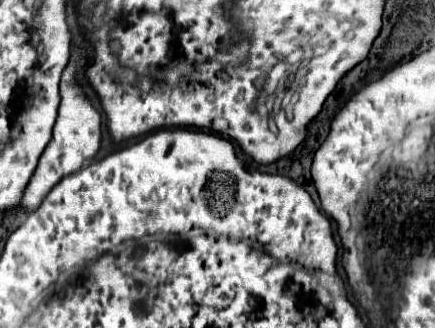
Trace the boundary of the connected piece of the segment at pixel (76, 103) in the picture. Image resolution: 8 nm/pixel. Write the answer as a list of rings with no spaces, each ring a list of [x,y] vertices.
[[[79,49],[73,53],[71,57],[71,63],[67,65],[67,69],[63,71],[63,77],[61,77],[61,107],[59,107],[59,117],[57,117],[57,123],[55,123],[55,129],[53,129],[53,139],[49,141],[45,153],[41,155],[39,159],[39,165],[35,169],[35,175],[31,177],[29,181],[29,187],[23,195],[23,201],[21,205],[27,209],[27,211],[33,211],[41,205],[41,201],[45,199],[45,195],[67,175],[79,171],[83,167],[85,161],[89,161],[97,151],[99,151],[99,145],[101,145],[101,115],[99,111],[93,109],[93,105],[87,101],[87,97],[83,95],[83,89],[81,85],[77,83],[77,73],[83,71],[87,65],[87,59],[85,59],[85,51]]]

